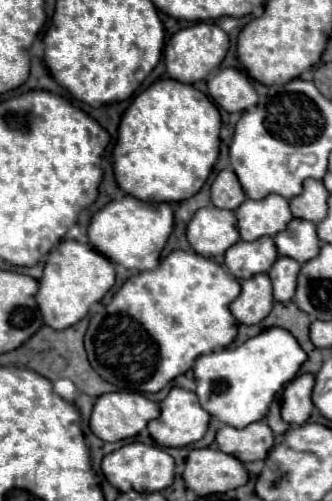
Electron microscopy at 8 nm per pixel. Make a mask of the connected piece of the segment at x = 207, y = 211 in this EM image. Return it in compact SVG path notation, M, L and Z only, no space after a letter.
M214 205L198 209L186 227L186 237L198 255L224 255L240 239L234 211L214 209Z

